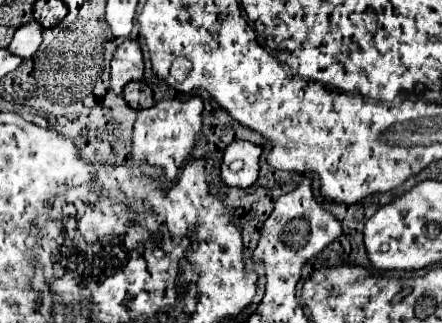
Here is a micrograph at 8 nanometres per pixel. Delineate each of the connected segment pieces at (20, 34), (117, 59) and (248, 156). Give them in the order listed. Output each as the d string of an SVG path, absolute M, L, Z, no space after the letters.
M30 21L30 23L18 27L8 49L12 51L12 55L28 59L38 51L40 43L42 43L42 25L36 21Z
M126 39L120 43L112 57L112 69L110 69L110 89L114 93L122 93L124 85L130 81L140 81L144 73L144 59L142 49L138 41Z
M250 141L228 145L222 161L222 181L230 187L250 187L260 173L262 147Z

